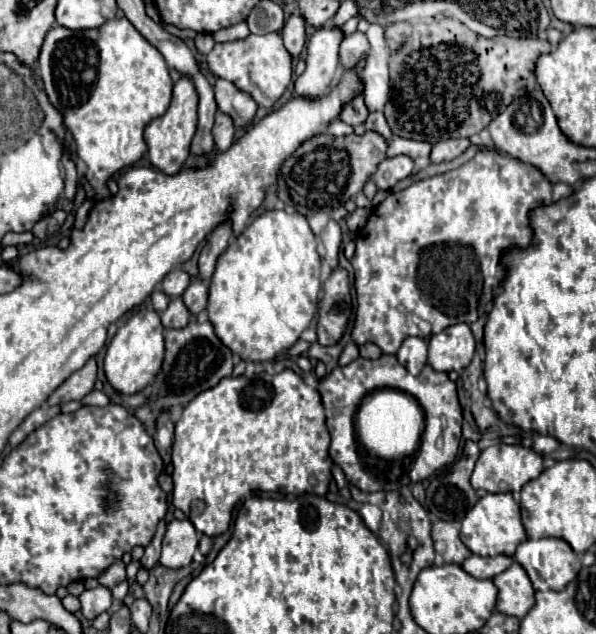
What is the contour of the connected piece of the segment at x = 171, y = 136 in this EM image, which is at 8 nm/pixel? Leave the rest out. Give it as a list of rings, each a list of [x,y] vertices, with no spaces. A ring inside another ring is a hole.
[[[182,76],[176,84],[174,84],[174,92],[172,92],[172,102],[170,108],[166,110],[164,116],[152,120],[146,126],[144,132],[144,140],[148,144],[148,158],[152,162],[154,168],[162,170],[168,176],[174,176],[182,170],[188,154],[190,154],[190,142],[192,136],[196,132],[196,120],[198,120],[198,94],[194,90],[194,82],[186,76]]]

